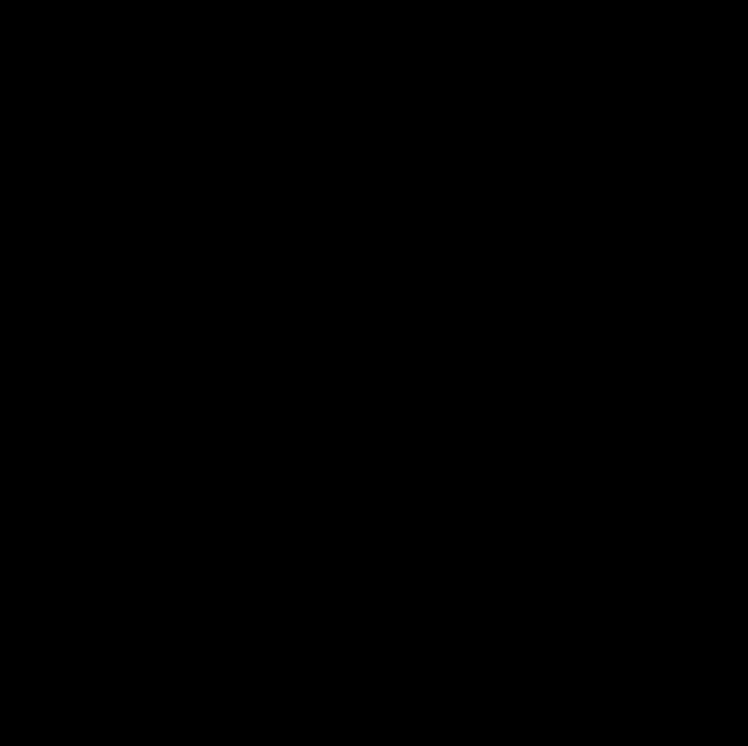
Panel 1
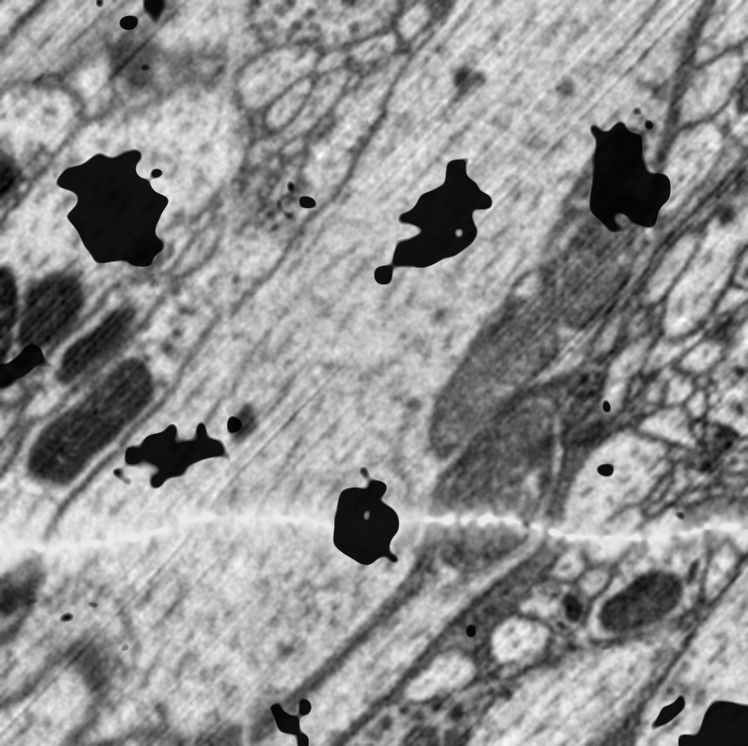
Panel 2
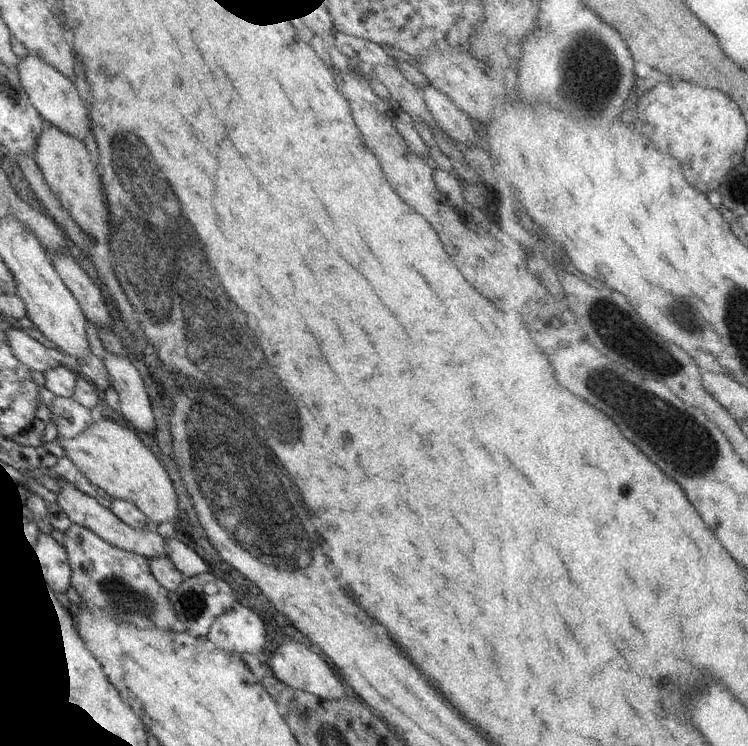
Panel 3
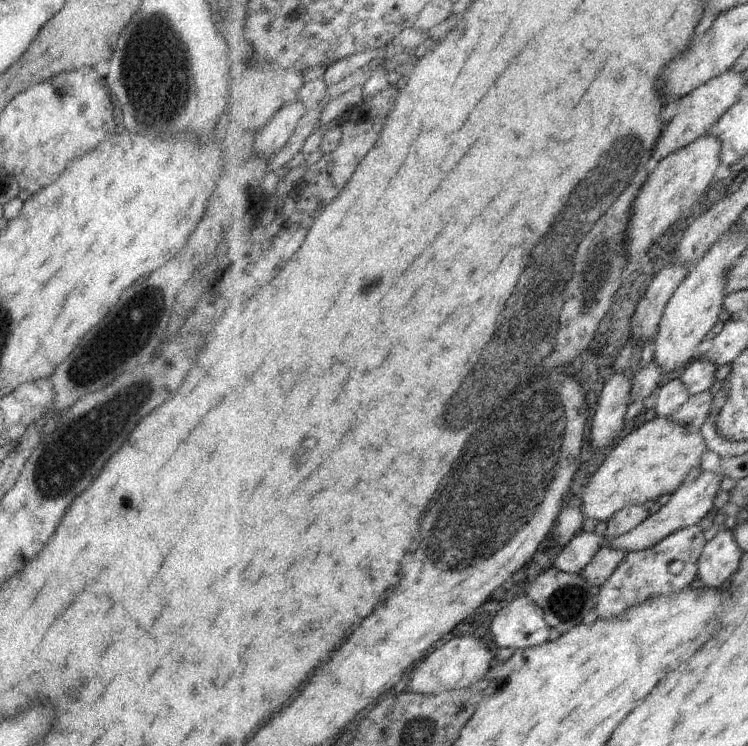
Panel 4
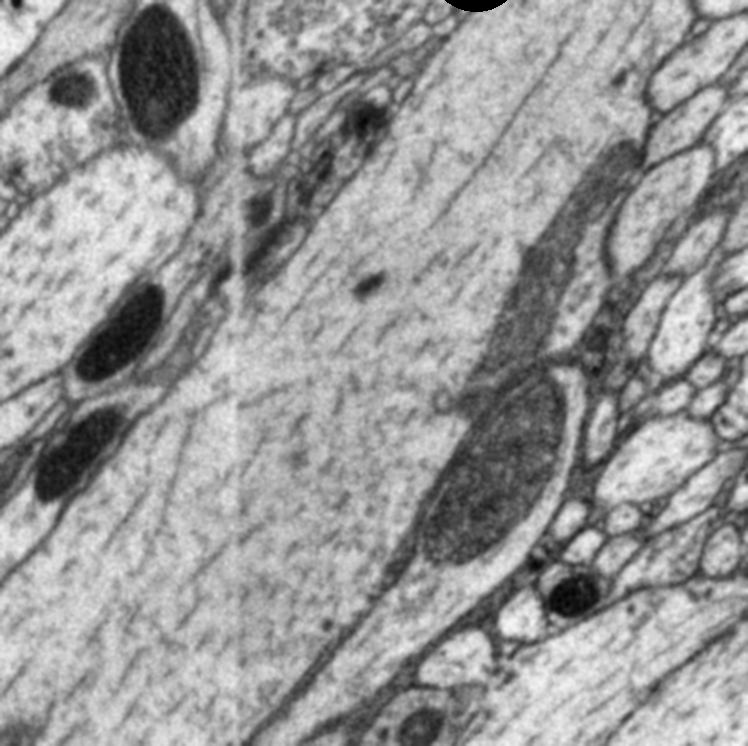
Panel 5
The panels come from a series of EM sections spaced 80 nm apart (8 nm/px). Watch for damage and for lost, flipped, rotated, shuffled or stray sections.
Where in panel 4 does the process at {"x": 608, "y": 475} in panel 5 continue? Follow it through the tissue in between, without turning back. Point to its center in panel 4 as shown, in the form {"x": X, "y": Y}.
{"x": 655, "y": 460}

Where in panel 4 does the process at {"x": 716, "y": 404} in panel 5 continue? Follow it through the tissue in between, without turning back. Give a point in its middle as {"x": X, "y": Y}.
{"x": 694, "y": 414}

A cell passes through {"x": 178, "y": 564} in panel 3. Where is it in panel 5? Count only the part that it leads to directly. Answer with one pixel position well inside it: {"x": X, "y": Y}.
{"x": 582, "y": 551}

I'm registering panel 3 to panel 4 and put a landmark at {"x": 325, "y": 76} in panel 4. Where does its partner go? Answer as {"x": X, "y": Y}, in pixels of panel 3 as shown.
{"x": 409, "y": 72}

